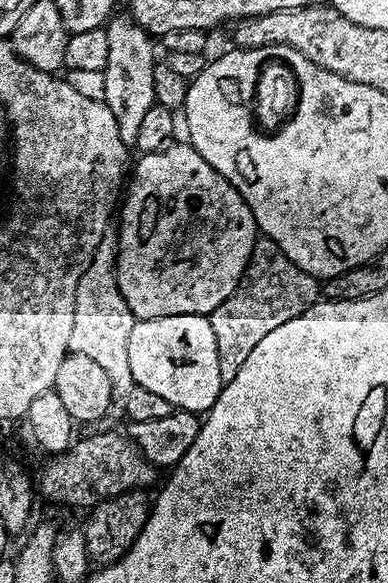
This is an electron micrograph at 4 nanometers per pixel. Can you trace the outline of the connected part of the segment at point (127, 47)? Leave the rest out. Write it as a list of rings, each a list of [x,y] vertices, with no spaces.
[[[113,17],[106,29],[110,40],[110,52],[106,52],[104,65],[104,97],[110,112],[114,112],[114,120],[120,129],[120,138],[126,144],[135,143],[138,128],[142,124],[142,116],[154,105],[157,105],[154,92],[154,68],[158,64],[156,50],[152,47],[153,35],[127,17]]]

